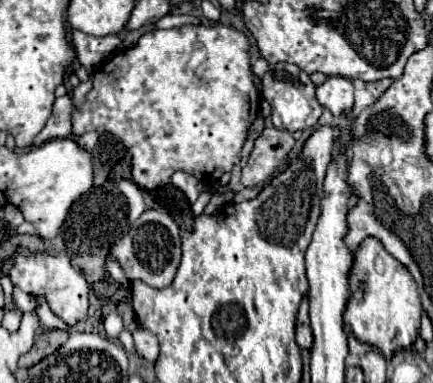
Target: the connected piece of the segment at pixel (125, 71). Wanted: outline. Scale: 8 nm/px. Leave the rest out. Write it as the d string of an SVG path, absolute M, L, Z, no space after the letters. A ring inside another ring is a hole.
M184 25L174 29L154 29L144 33L130 49L120 51L94 75L94 87L86 95L80 111L74 111L74 135L86 131L108 131L118 137L132 155L132 175L136 185L156 189L168 183L176 169L192 173L202 183L214 183L240 159L248 127L258 117L260 91L254 83L250 39L232 25Z

